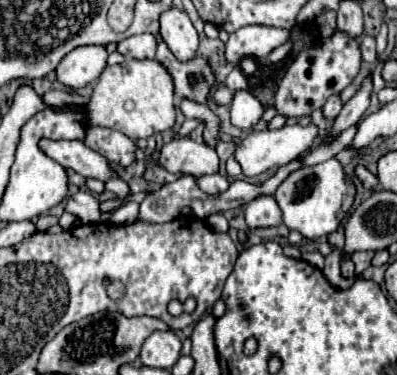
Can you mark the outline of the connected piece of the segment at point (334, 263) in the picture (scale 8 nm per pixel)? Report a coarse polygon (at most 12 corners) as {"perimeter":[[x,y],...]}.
{"perimeter":[[341,252],[325,257],[324,276],[333,286],[347,289],[355,277],[341,278]]}

